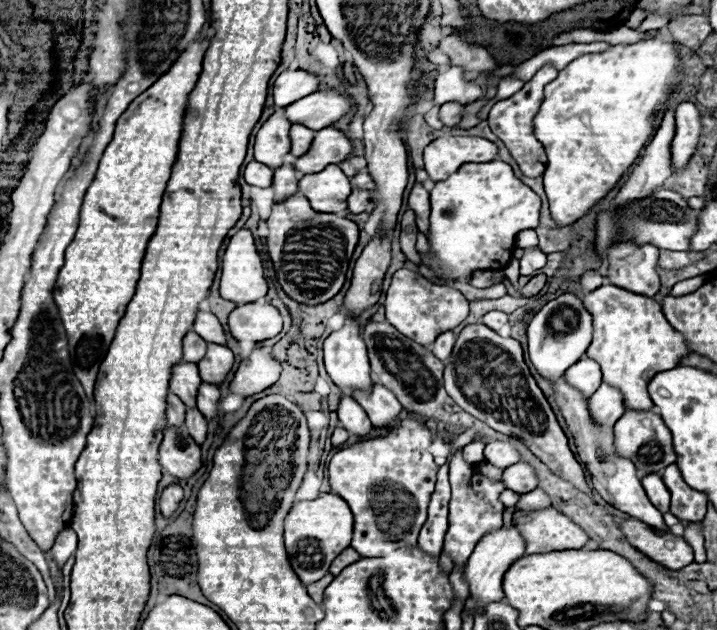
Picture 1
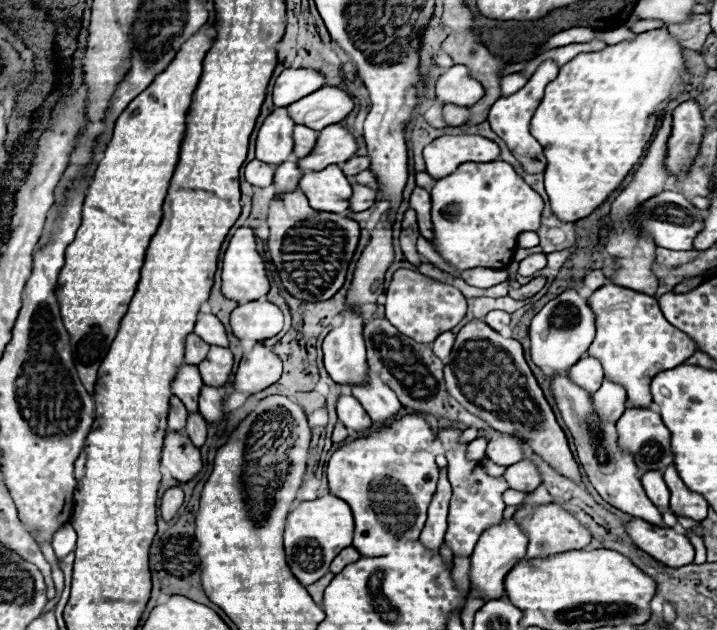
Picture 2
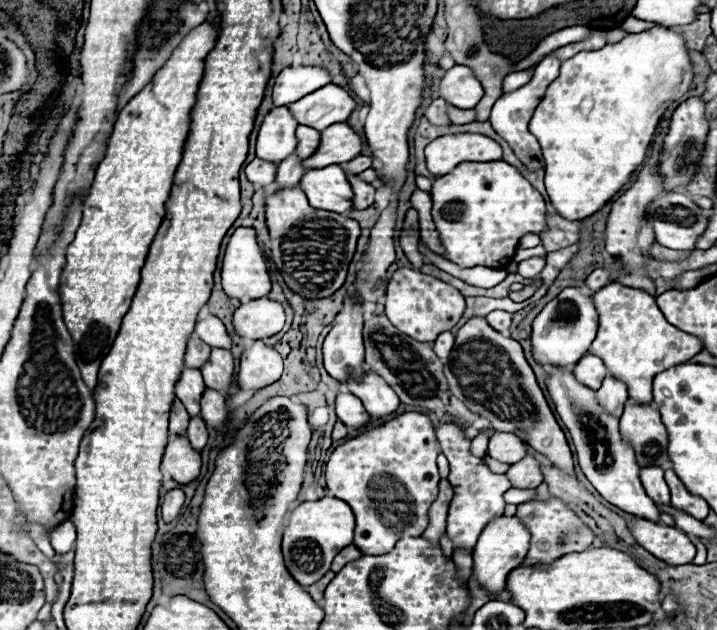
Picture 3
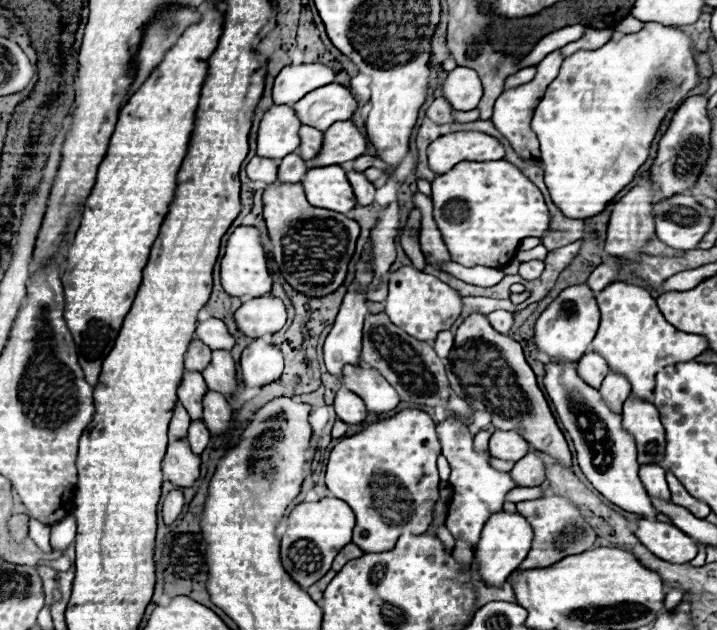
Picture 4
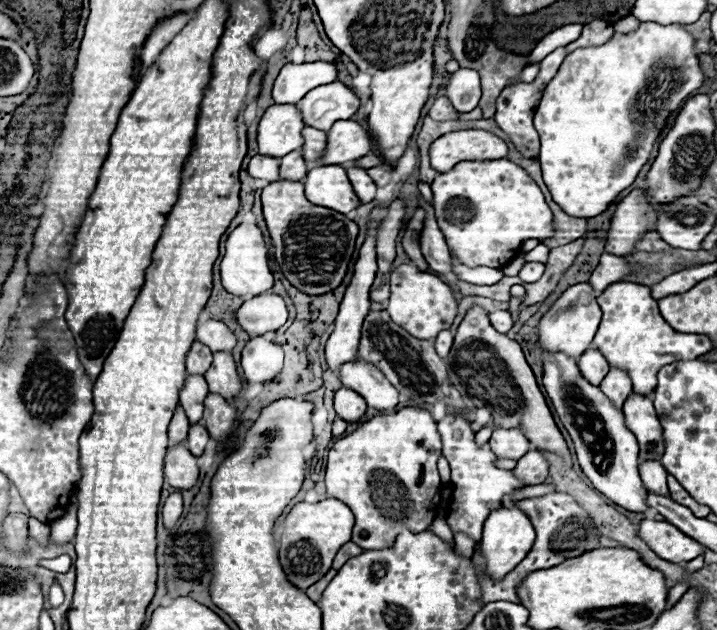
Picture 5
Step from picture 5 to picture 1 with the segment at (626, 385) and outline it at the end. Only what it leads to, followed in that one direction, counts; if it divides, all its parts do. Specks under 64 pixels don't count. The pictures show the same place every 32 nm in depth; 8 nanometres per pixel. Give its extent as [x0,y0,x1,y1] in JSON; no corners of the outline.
[590,384,624,424]

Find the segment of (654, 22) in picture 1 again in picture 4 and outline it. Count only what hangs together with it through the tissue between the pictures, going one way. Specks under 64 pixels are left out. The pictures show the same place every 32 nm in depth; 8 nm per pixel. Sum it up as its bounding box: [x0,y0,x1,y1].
[615,15,644,34]

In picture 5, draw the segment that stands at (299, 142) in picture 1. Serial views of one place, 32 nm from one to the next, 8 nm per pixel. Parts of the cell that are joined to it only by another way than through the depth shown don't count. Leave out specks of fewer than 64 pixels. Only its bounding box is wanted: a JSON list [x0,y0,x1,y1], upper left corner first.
[302,126,328,162]

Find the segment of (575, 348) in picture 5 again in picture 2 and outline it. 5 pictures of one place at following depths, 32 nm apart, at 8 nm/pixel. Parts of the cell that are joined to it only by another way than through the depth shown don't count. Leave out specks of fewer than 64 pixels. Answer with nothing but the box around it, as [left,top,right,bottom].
[530,290,596,376]

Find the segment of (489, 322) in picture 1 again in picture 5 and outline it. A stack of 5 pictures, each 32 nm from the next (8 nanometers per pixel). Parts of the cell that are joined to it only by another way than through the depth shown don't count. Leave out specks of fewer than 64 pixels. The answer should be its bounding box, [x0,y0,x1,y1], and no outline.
[490,310,512,332]

